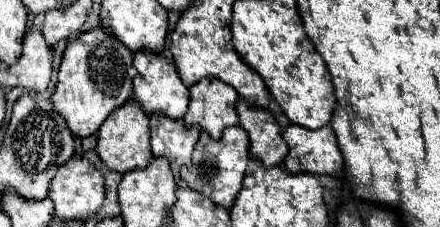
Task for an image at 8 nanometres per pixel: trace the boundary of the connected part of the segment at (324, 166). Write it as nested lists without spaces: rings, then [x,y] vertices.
[[[290,124],[284,130],[284,140],[290,146],[284,158],[284,170],[290,174],[336,174],[344,168],[344,160],[330,126],[308,130],[304,126]]]

